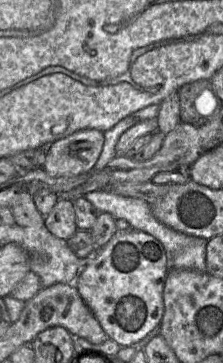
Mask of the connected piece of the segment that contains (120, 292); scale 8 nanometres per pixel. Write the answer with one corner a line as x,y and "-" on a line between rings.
119,230
102,248
96,250
92,257
81,260
83,268
75,286
110,339
122,347
129,347
142,341
159,327
164,315
163,292
168,275
168,258
158,239
144,231

